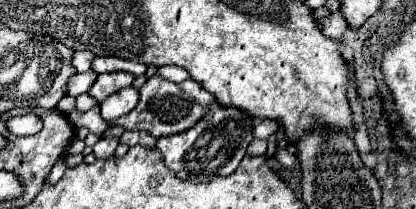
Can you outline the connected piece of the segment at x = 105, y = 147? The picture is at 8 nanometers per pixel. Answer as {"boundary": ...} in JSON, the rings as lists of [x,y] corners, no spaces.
{"boundary":[[[100,137],[100,141],[92,147],[96,159],[108,159],[108,157],[112,157],[118,143],[120,143],[118,137]]]}

